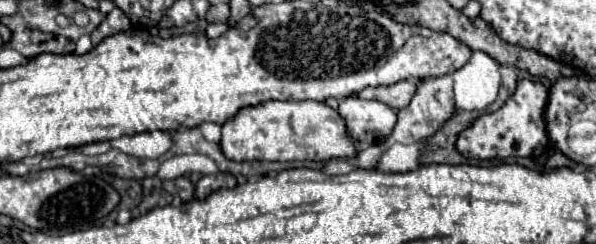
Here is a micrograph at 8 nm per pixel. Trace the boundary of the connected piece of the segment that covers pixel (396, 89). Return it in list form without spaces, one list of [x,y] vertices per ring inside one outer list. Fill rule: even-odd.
[[[405,79],[405,81],[393,83],[391,87],[367,87],[359,93],[355,93],[355,97],[375,99],[375,101],[389,105],[391,109],[401,109],[411,101],[411,97],[415,93],[415,85],[417,85],[417,79]]]

